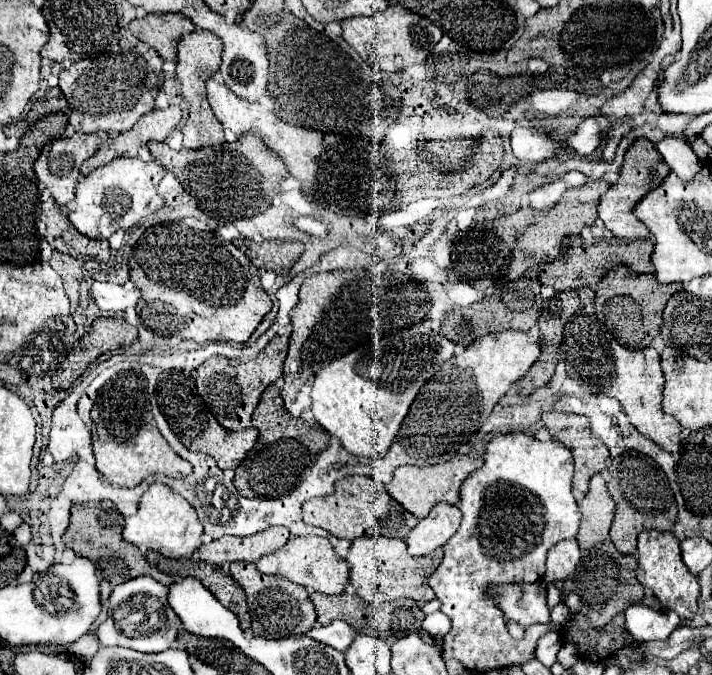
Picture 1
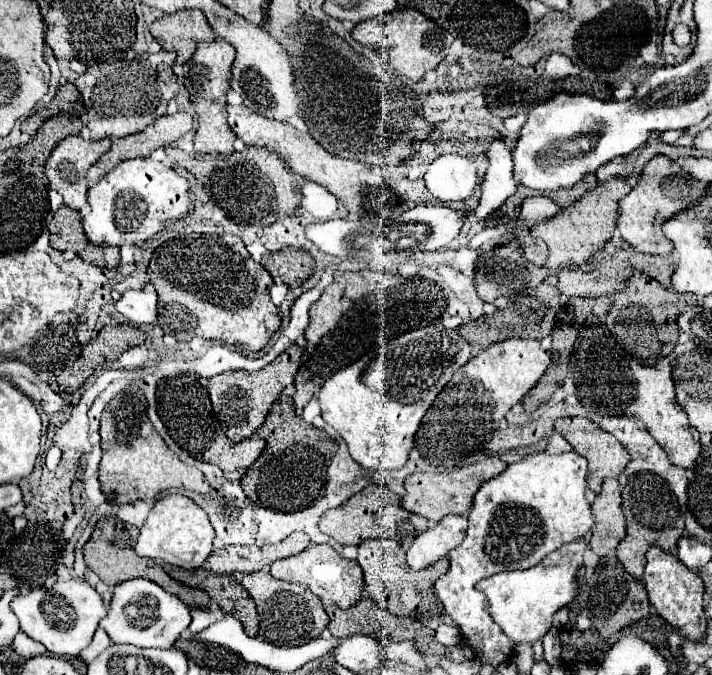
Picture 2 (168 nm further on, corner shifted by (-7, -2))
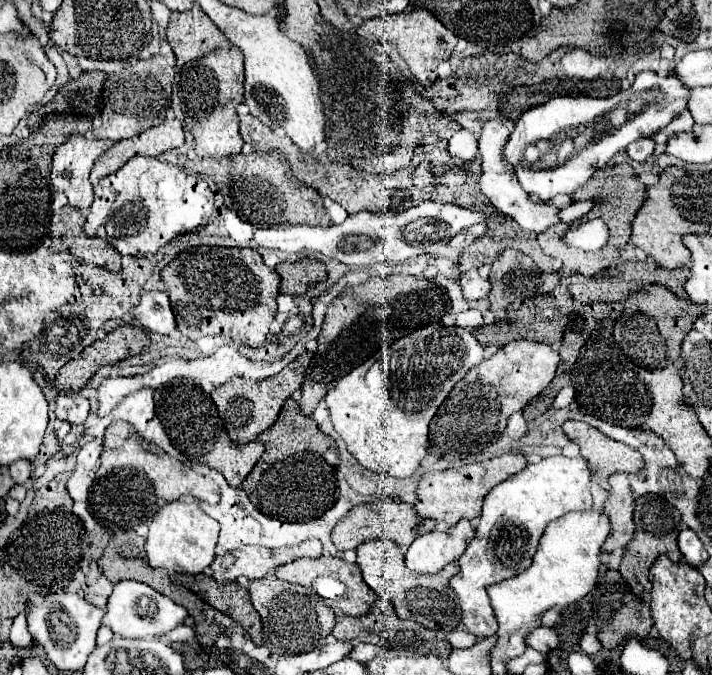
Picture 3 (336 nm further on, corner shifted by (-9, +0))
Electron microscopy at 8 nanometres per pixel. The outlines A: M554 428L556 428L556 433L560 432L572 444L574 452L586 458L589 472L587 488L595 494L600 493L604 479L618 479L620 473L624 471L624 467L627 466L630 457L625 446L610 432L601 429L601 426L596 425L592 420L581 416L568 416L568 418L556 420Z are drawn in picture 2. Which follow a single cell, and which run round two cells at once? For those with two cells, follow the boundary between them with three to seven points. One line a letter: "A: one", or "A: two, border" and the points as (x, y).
A: one

